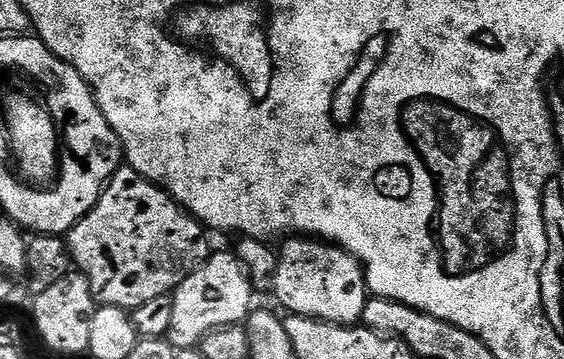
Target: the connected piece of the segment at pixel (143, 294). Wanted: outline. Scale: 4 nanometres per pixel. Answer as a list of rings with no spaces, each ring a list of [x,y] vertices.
[[[122,166],[110,178],[97,204],[67,233],[69,255],[76,271],[87,278],[94,297],[102,305],[132,310],[150,298],[176,292],[187,277],[211,255],[206,229],[200,220],[189,215],[158,184],[152,184],[133,168]]]

